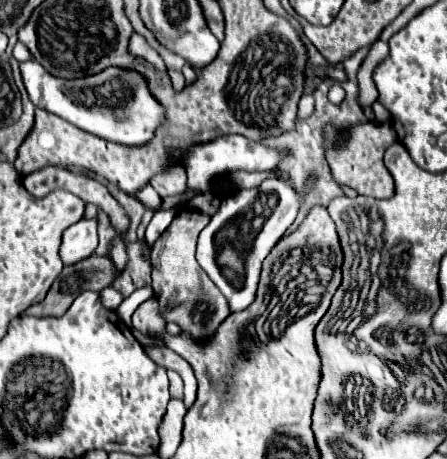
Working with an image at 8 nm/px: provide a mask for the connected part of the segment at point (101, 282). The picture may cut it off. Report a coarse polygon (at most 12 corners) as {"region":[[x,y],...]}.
{"region":[[110,256],[64,266],[46,298],[26,312],[62,316],[84,290],[116,280]]}

